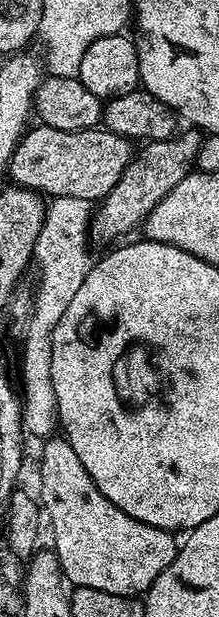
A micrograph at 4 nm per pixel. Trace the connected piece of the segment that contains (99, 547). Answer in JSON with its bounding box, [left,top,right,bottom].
[39,437,179,597]

